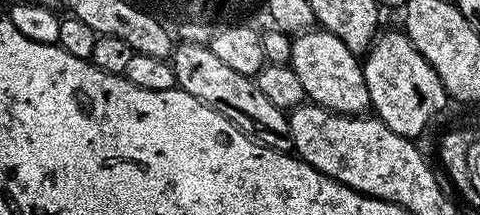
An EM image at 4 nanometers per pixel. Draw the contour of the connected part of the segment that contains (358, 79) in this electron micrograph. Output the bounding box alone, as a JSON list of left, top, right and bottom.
[288,30,370,116]

